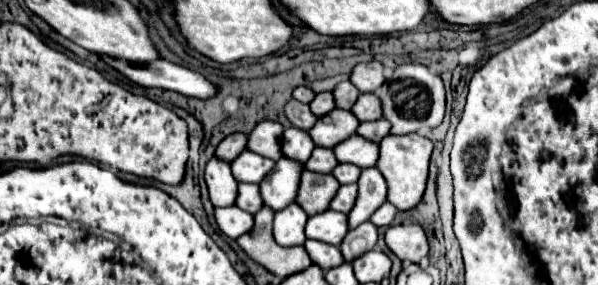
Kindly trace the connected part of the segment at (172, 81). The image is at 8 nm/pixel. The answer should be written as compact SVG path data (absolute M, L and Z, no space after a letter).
M102 56L110 66L114 66L118 72L128 76L132 82L146 86L146 88L164 88L174 90L184 96L192 98L212 98L220 90L214 82L210 82L206 76L202 76L196 70L184 68L180 64L162 60L162 62L150 62L146 66L136 66L122 60L112 60L110 56Z

